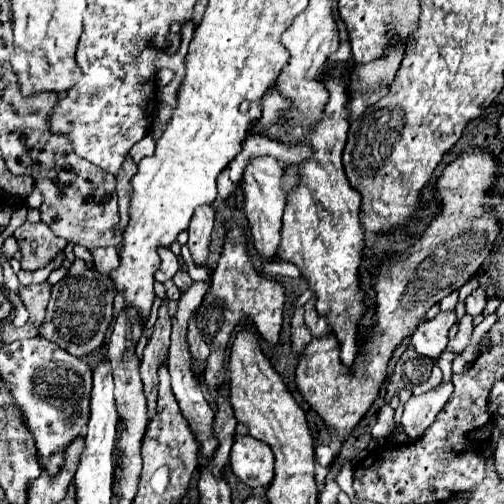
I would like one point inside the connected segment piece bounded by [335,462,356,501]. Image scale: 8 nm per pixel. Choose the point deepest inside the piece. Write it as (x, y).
(344, 478)

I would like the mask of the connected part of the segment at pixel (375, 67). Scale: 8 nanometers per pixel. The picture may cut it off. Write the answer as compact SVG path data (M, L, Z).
M393 44L393 48L387 48L387 54L383 58L355 68L349 80L351 120L359 118L367 106L375 104L375 100L383 98L389 92L403 57L404 48Z

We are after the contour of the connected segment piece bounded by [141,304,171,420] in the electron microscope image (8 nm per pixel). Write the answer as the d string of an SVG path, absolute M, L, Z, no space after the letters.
M167 304L161 306L159 310L159 320L153 326L153 336L149 344L145 346L143 352L143 364L141 364L141 376L143 376L143 388L147 388L147 410L149 410L149 420L155 416L155 400L157 400L157 370L167 362L167 344L169 344L169 334L171 334L171 320L167 314Z

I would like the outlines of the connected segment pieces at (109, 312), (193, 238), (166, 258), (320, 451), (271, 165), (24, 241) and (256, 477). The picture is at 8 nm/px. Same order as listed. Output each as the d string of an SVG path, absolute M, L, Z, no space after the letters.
M77 258L71 264L69 274L53 286L51 300L47 304L47 316L39 326L39 336L51 340L53 344L59 344L63 350L77 358L87 356L103 344L109 322L113 320L113 300L115 288L109 274L99 274Z
M203 206L203 208L195 210L195 216L191 218L191 224L189 224L189 242L187 242L195 266L205 266L205 262L207 262L211 230L213 230L211 206Z
M161 248L159 256L161 256L161 266L155 272L155 280L157 282L171 280L177 274L177 270L179 270L179 260L177 260L177 256L169 248Z
M317 442L315 456L317 456L317 462L319 462L321 466L325 466L325 468L333 462L333 452L331 452L331 448L329 448L329 446L325 446L323 442Z
M257 156L251 158L241 180L241 188L245 194L245 216L249 220L249 228L253 234L253 246L261 254L261 258L273 258L279 248L281 240L281 218L283 218L283 204L285 194L281 190L281 164L271 156Z
M25 222L21 228L15 230L15 238L23 254L23 270L37 270L47 266L55 258L55 254L67 246L67 240L57 238L45 222Z
M237 436L231 450L231 468L251 488L267 488L273 480L273 452L253 436Z

